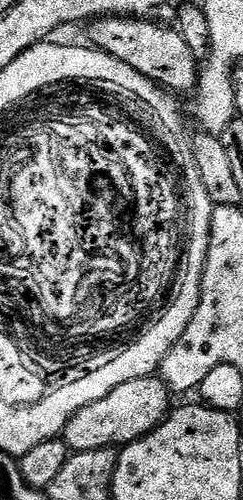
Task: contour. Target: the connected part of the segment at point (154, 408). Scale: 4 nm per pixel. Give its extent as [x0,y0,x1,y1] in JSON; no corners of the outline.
[64,376,172,452]

